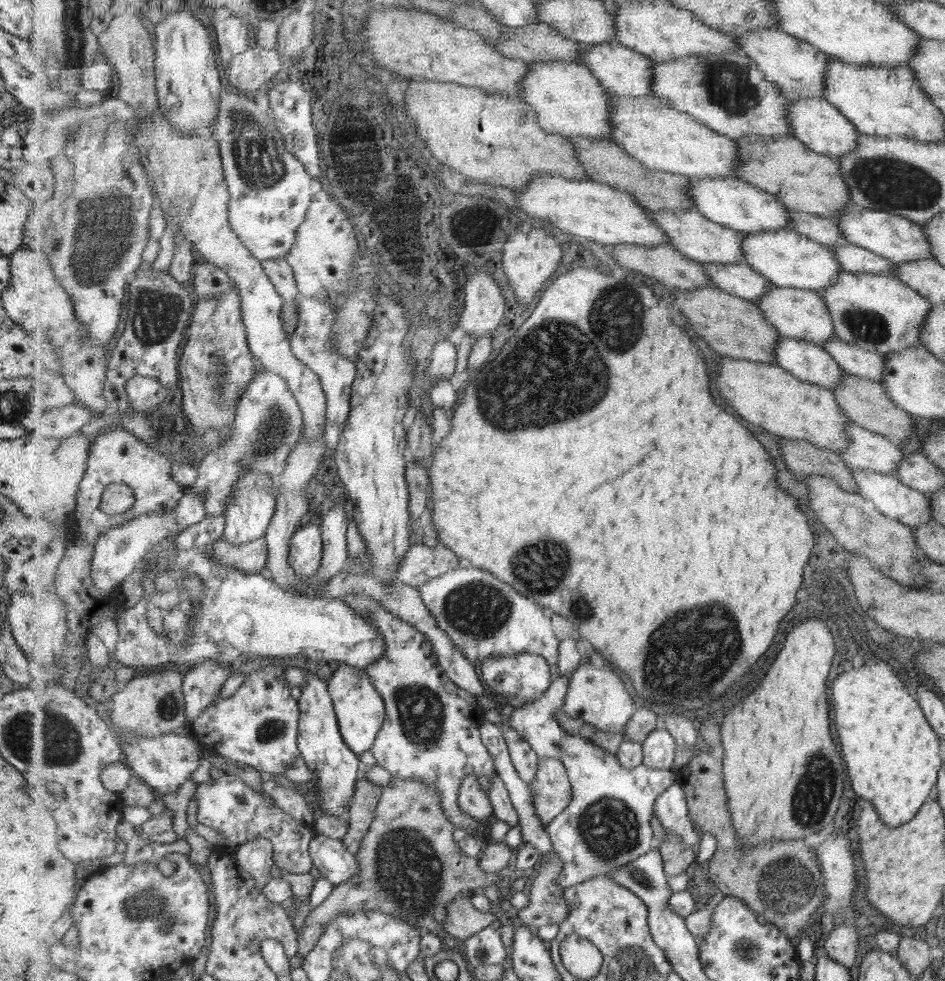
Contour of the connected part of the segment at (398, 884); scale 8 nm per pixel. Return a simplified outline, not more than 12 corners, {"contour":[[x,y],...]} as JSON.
{"contour":[[385,786],[357,878],[299,930],[379,910],[444,935],[448,906],[502,880],[455,842],[436,786]]}

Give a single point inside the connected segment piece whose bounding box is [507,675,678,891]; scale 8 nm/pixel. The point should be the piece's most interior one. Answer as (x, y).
(607, 825)

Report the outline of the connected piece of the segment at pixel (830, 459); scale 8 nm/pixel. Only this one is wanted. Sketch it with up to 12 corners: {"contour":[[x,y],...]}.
{"contour":[[801,439],[779,440],[786,468],[833,479],[860,495],[840,453]]}

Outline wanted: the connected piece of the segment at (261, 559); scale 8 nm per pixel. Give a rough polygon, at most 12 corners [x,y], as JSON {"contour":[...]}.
{"contour":[[225,537],[203,548],[218,565],[265,573],[266,537],[231,544]]}

